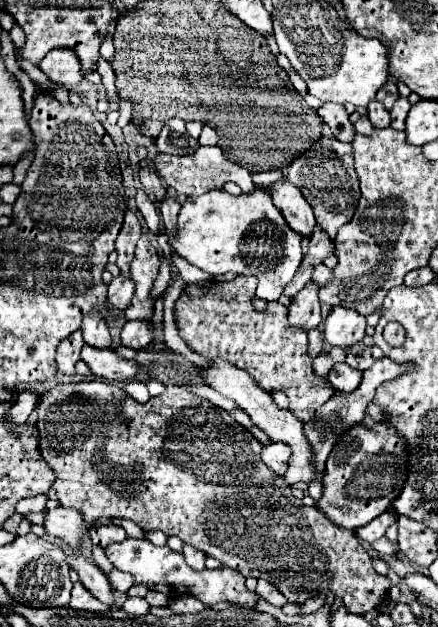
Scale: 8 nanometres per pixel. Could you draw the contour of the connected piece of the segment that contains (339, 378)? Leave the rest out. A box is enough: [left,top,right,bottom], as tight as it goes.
[327,362,361,392]

